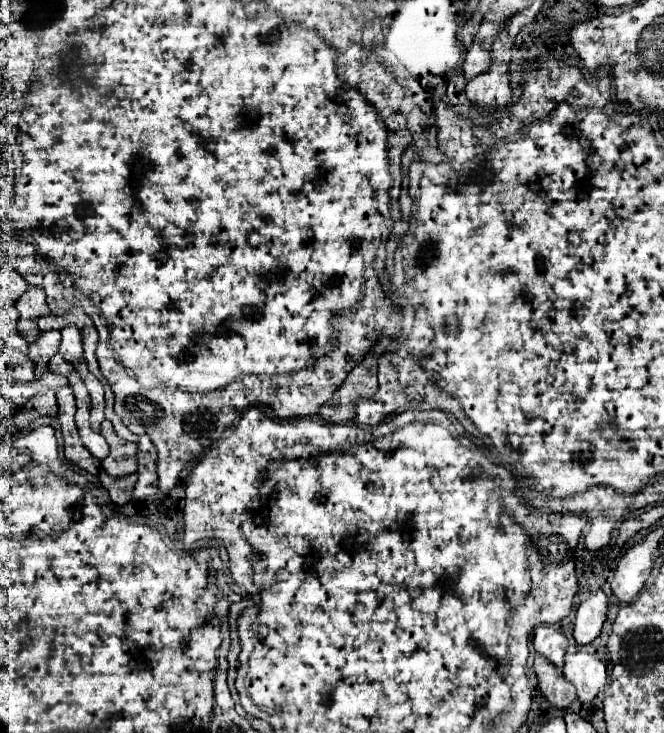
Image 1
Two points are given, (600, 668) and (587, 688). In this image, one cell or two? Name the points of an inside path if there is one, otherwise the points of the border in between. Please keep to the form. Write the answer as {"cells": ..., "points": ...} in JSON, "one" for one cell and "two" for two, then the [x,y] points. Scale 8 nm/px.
{"cells":"one","points":[[593,680]]}

